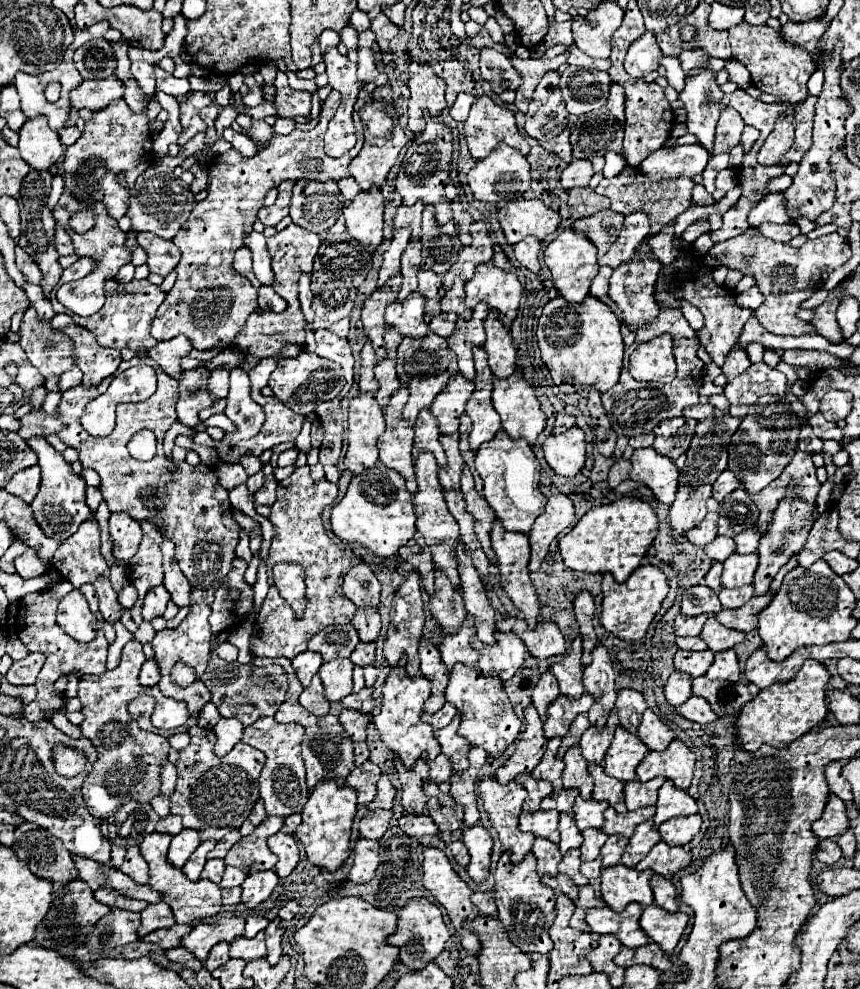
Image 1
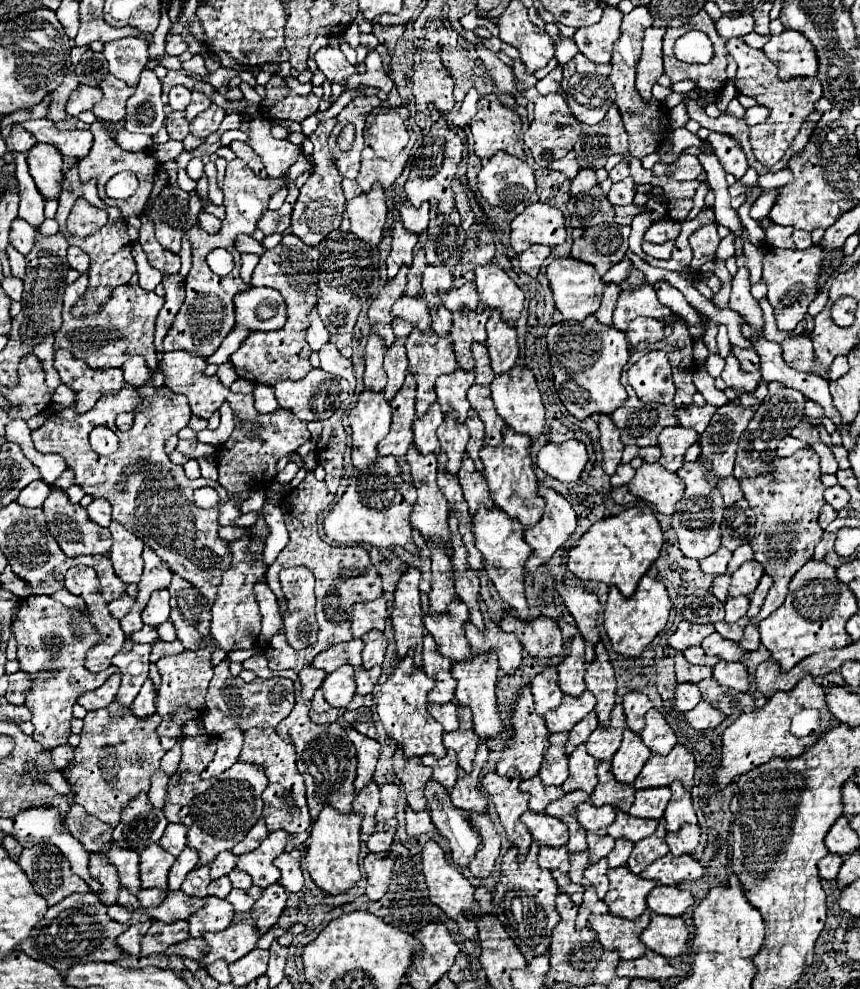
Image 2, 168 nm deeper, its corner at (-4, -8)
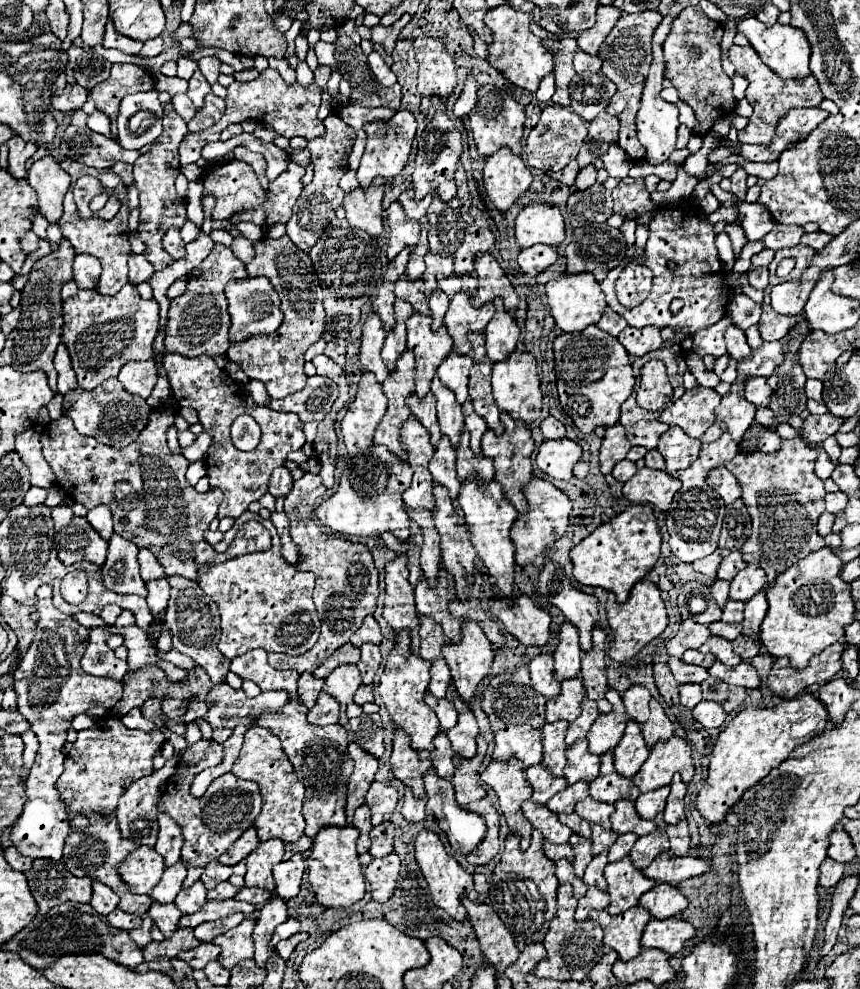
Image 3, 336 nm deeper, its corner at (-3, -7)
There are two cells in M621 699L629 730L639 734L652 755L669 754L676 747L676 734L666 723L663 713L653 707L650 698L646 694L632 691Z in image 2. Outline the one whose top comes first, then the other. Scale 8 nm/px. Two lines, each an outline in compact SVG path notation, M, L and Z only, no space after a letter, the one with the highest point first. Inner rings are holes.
M632 691L621 697L625 723L629 730L641 734L645 727L645 715L653 707L653 702L646 694Z
M654 707L645 715L645 727L639 736L652 755L669 754L677 743L676 734L666 723L663 713Z

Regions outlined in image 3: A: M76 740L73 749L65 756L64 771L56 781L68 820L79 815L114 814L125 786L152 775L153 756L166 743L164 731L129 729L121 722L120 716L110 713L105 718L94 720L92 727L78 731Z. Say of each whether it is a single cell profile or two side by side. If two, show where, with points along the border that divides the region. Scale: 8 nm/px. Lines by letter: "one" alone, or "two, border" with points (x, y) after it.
A: one

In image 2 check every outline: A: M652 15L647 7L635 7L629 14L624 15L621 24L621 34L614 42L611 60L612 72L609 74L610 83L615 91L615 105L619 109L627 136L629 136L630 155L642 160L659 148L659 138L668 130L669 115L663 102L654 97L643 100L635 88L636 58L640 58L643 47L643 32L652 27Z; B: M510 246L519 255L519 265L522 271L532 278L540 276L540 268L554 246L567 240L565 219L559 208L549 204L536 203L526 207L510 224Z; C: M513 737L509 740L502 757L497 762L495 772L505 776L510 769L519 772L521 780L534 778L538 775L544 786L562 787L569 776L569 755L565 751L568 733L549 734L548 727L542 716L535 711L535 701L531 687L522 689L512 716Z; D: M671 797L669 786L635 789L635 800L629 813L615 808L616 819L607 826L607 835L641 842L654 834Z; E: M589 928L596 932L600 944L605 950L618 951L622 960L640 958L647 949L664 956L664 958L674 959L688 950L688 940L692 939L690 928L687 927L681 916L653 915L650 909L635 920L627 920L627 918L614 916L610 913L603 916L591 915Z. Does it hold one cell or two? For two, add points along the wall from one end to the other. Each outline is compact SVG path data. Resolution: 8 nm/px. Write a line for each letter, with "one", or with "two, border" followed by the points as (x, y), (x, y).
A: one
B: two, border (550, 249), (544, 244), (533, 243), (518, 254)
C: two, border (550, 734), (548, 736), (548, 747), (537, 771), (538, 774)
D: two, border (628, 813), (637, 817), (658, 820)
E: two, border (653, 915), (639, 934), (641, 942), (647, 948)

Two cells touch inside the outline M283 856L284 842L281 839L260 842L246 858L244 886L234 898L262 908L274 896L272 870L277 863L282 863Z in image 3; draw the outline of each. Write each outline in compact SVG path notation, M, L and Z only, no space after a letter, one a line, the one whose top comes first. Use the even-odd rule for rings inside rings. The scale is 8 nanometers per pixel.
M268 839L257 845L246 858L244 887L261 888L274 892L273 867L282 863L284 842L281 839Z
M243 886L241 891L239 891L238 895L235 895L234 898L237 899L237 901L252 903L252 905L255 905L260 909L269 901L269 898L272 898L273 896L274 892L269 890Z

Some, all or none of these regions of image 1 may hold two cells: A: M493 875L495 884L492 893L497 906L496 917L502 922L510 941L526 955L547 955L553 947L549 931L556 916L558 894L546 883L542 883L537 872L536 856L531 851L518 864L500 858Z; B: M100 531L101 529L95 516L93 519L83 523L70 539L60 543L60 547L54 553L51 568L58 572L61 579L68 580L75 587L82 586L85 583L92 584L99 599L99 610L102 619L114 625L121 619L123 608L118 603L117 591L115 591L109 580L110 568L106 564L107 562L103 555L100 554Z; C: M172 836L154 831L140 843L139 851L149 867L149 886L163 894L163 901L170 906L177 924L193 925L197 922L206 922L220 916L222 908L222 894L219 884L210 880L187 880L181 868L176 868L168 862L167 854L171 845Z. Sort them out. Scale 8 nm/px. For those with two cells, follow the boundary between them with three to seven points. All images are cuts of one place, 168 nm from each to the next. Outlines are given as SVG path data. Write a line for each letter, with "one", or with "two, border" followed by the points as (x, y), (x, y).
A: one
B: one
C: one

